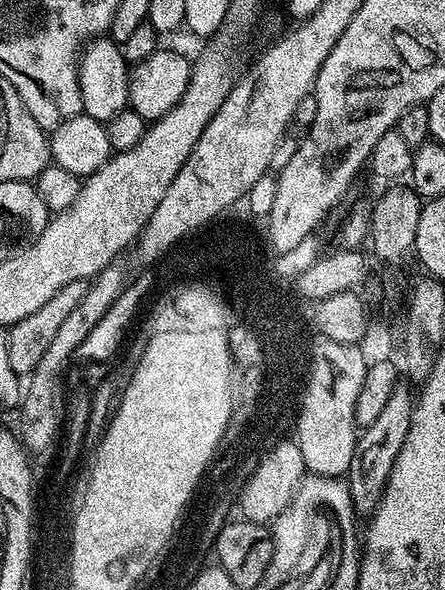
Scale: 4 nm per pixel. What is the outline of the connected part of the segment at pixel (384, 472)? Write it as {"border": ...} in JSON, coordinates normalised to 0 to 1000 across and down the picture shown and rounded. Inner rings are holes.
{"border":[[[894,646],[879,666],[870,688],[802,739],[802,759],[789,775],[789,788],[780,800],[784,841],[793,851],[796,868],[804,875],[836,875],[865,834],[870,815],[879,808],[879,795],[888,788],[888,775],[897,775],[897,761],[906,761],[906,747],[915,741],[915,727],[924,727],[933,663],[917,647]]]}

